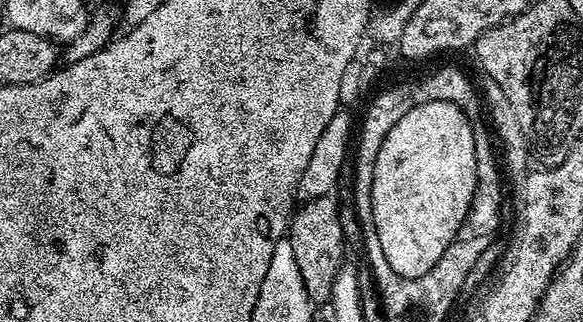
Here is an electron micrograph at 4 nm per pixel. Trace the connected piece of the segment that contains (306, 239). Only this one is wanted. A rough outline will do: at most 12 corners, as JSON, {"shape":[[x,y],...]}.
{"shape":[[329,196],[293,213],[294,250],[316,304],[346,265],[344,222]]}

